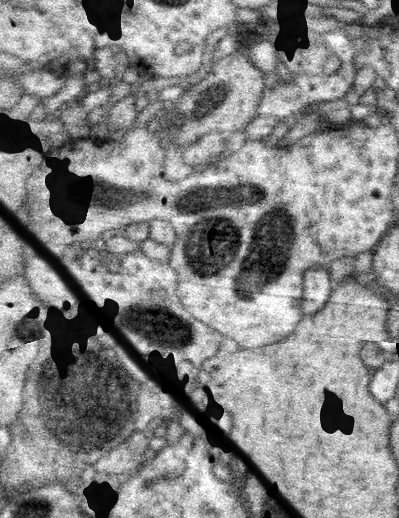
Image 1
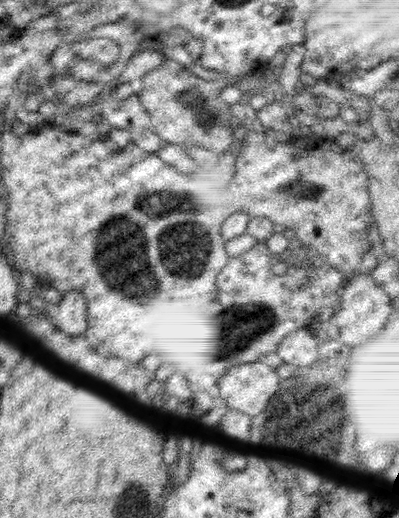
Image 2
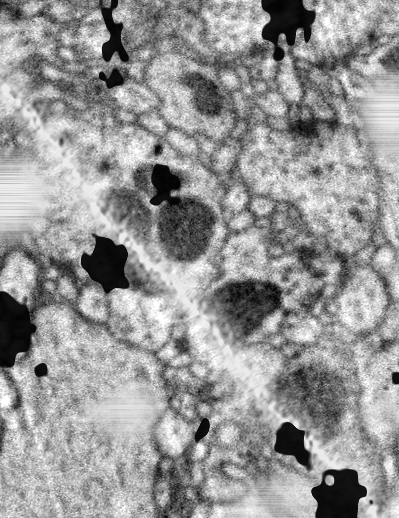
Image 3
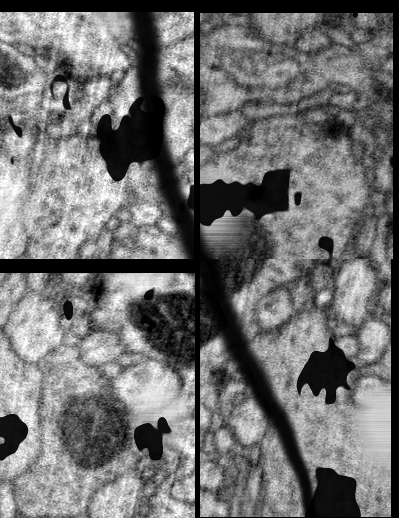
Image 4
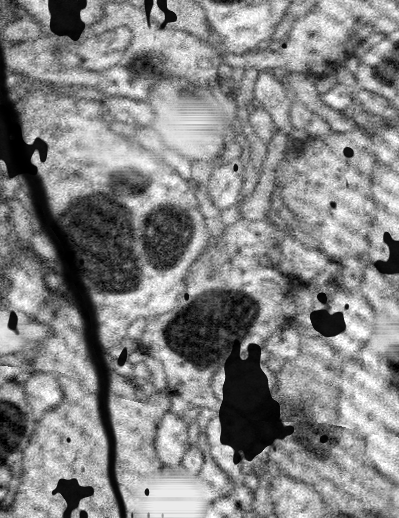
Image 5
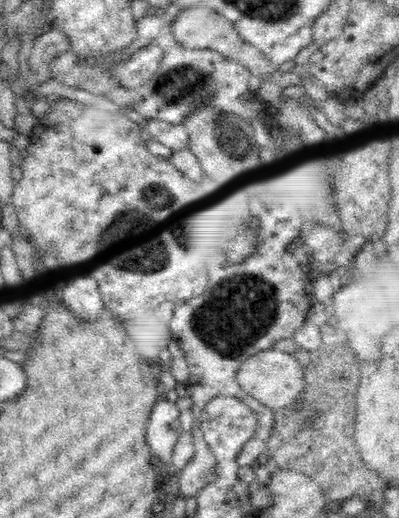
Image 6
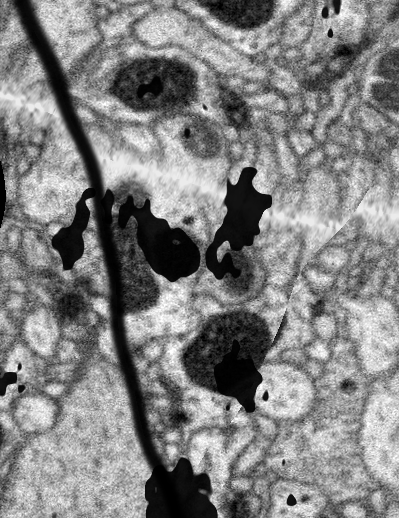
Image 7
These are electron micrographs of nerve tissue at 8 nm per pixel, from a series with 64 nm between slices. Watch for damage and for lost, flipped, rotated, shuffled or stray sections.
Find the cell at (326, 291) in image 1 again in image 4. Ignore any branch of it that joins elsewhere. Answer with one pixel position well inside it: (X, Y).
(275, 308)

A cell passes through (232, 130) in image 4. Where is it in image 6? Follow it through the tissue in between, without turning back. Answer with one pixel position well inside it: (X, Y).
(173, 137)

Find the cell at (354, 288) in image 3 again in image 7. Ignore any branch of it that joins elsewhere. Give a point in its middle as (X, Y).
(379, 338)

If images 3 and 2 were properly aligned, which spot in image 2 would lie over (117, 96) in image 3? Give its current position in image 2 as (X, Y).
(118, 116)

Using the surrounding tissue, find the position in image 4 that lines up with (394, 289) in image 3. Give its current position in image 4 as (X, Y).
(1, 308)

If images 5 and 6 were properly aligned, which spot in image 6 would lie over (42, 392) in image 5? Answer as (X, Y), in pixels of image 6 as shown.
(0, 372)

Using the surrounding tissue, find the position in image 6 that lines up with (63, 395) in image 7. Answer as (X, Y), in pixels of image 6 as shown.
(38, 366)

